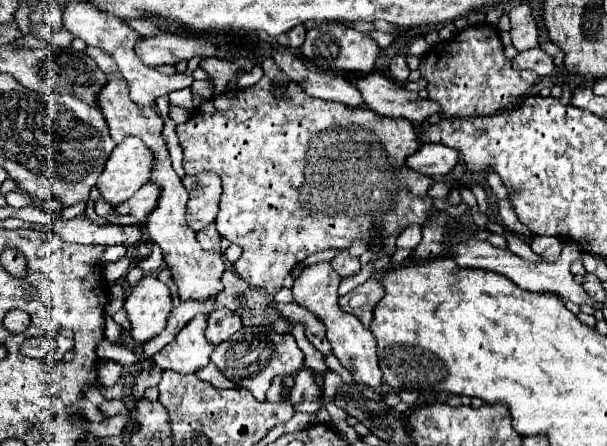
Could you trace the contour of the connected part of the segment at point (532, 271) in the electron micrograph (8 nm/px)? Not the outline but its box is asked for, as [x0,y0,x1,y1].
[451,238,591,304]

